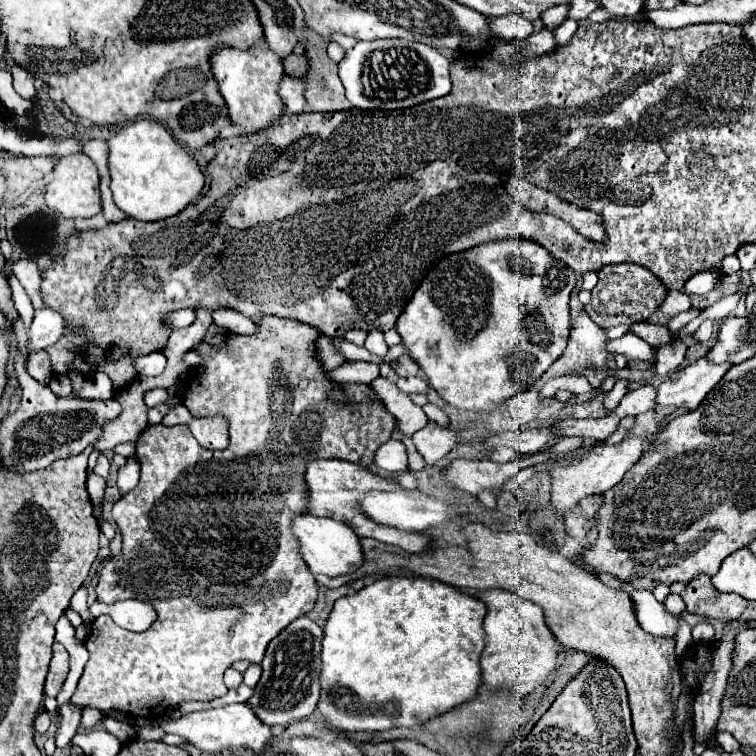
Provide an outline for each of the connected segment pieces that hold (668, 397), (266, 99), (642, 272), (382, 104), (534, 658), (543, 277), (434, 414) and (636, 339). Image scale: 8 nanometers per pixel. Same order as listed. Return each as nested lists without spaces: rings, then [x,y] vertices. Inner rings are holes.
[[[701,357],[695,363],[669,373],[663,379],[663,383],[659,385],[657,403],[695,409],[729,369],[729,361],[715,365],[709,363],[707,357]]]
[[[265,39],[249,49],[237,49],[229,45],[217,45],[211,51],[211,73],[219,85],[219,93],[225,99],[227,115],[237,135],[253,135],[273,125],[283,111],[283,99],[279,97],[279,83],[285,77],[283,59],[269,49]]]
[[[635,263],[607,265],[597,271],[597,277],[599,277],[599,283],[591,291],[593,297],[585,305],[585,311],[591,317],[591,321],[595,321],[603,329],[617,327],[617,325],[631,327],[633,323],[647,319],[663,303],[665,293],[667,293],[663,283],[655,275],[651,275],[651,271]]]
[[[403,39],[357,41],[339,63],[339,77],[347,99],[357,109],[407,109],[451,91],[451,61],[433,47]]]
[[[485,589],[477,599],[487,605],[485,617],[485,649],[481,653],[483,683],[487,689],[513,689],[519,699],[535,693],[557,667],[557,641],[545,623],[543,609],[535,603],[523,601],[513,591]]]
[[[503,239],[499,243],[485,243],[479,247],[473,247],[471,251],[463,251],[459,255],[449,255],[447,259],[441,259],[435,269],[429,271],[427,279],[423,279],[421,287],[411,297],[411,303],[403,309],[403,315],[397,319],[397,333],[401,335],[405,347],[409,349],[411,359],[421,367],[421,371],[427,375],[427,383],[439,393],[443,401],[457,409],[465,411],[497,411],[501,405],[505,405],[511,397],[517,395],[519,389],[529,387],[535,379],[539,379],[563,353],[567,347],[569,331],[571,331],[571,317],[569,317],[569,293],[575,287],[575,273],[559,263],[557,259],[551,259],[549,251],[539,247],[535,241],[529,239]]]
[[[427,403],[427,405],[423,407],[423,411],[425,411],[425,415],[427,415],[431,421],[437,421],[439,425],[449,425],[449,417],[447,417],[437,405]]]
[[[633,331],[625,333],[621,339],[615,339],[615,341],[607,343],[607,347],[615,355],[617,353],[627,355],[627,359],[651,359],[653,357],[653,347],[645,339],[635,335]]]

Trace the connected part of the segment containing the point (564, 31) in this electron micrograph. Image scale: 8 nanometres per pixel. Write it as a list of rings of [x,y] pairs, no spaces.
[[[565,19],[565,21],[553,31],[557,47],[565,47],[565,43],[569,43],[571,37],[575,35],[575,29],[577,29],[577,21],[573,21],[573,19]]]

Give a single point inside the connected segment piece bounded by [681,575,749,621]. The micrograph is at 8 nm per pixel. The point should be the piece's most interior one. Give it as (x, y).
(700, 596)

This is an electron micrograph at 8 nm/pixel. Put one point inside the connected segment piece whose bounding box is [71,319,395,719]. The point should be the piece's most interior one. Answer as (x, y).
(206, 540)

